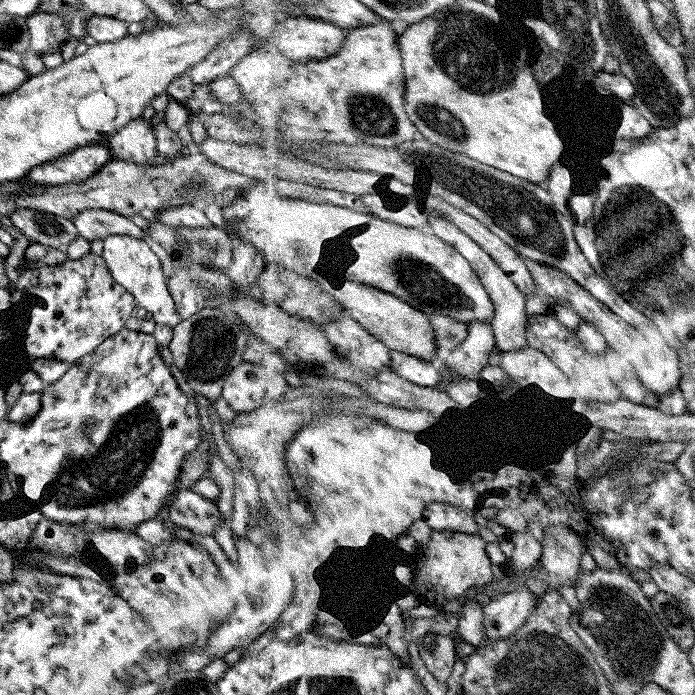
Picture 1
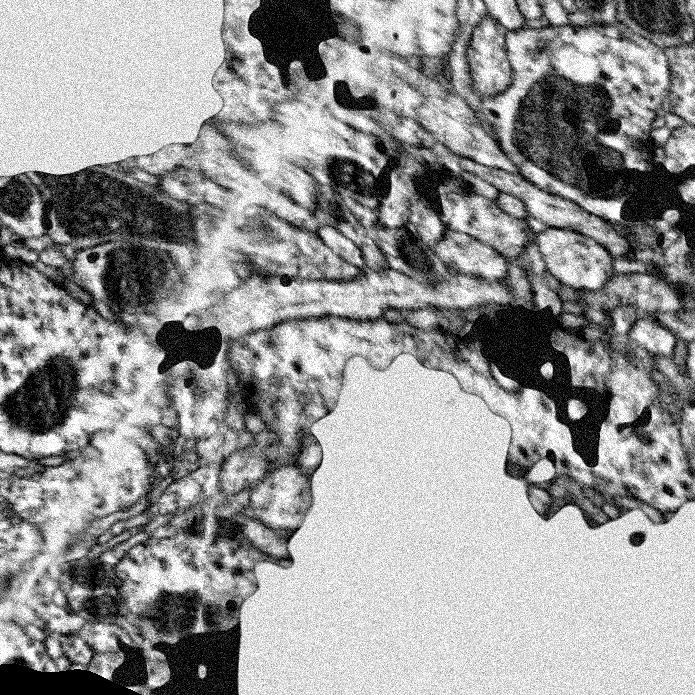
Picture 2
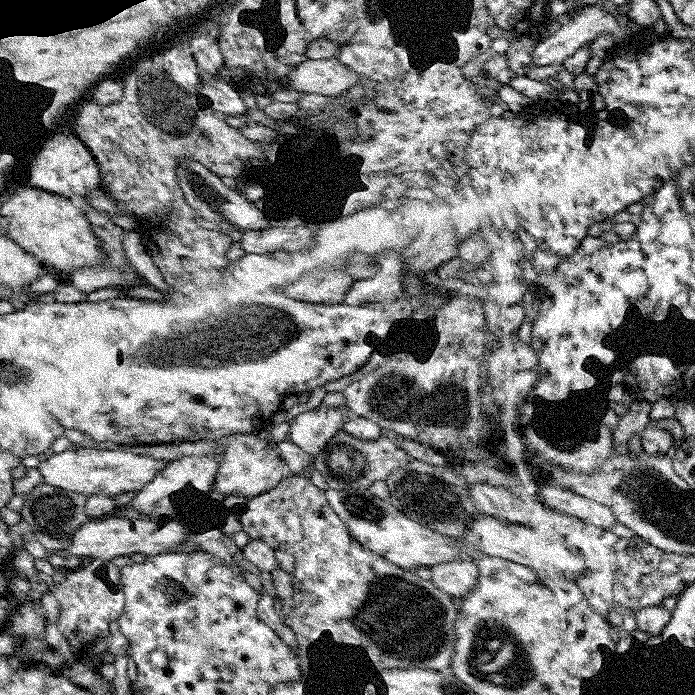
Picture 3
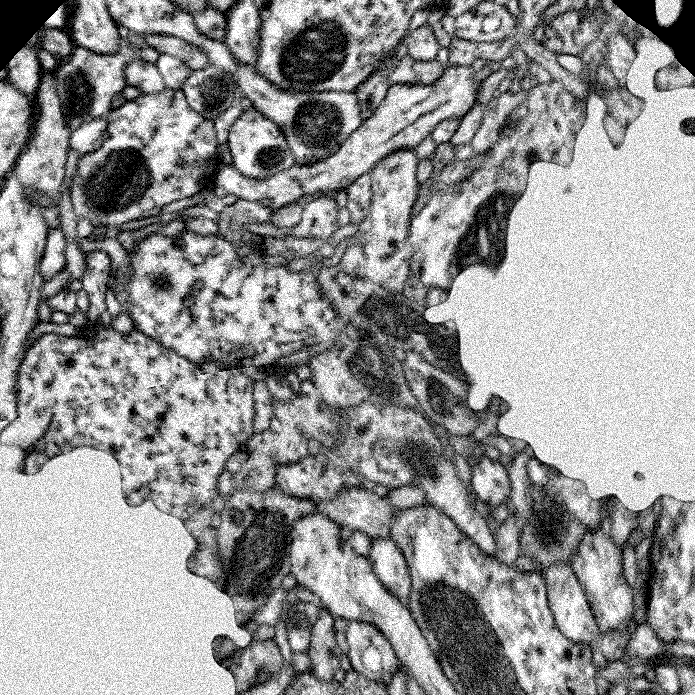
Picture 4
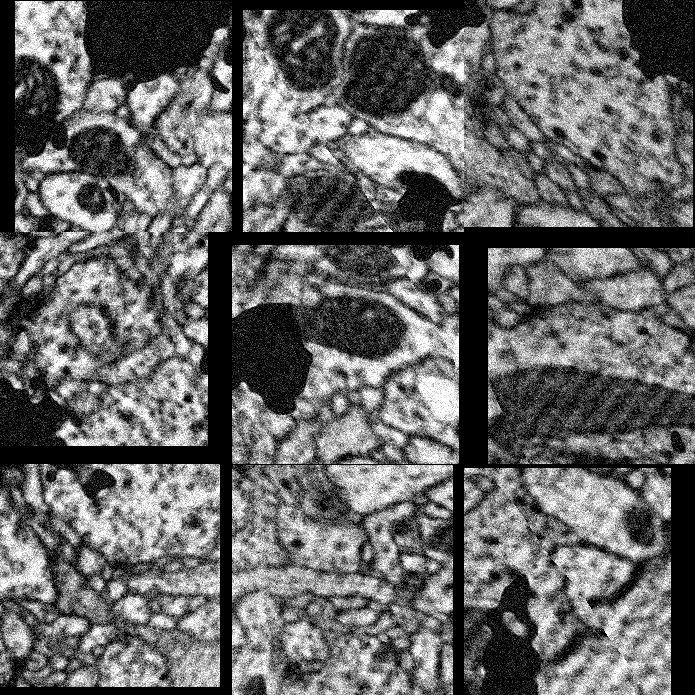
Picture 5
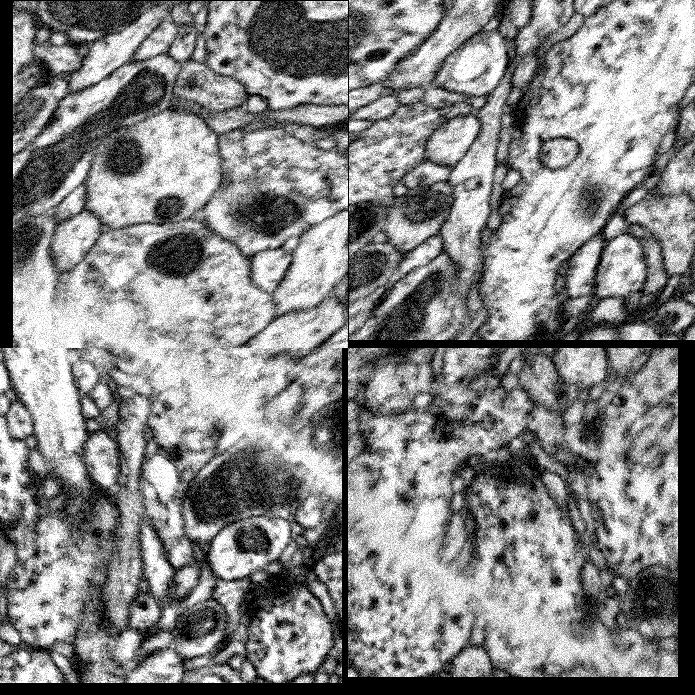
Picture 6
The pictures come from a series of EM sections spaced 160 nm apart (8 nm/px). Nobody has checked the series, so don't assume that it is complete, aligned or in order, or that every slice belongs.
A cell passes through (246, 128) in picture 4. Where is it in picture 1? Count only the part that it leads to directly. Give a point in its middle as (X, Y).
(131, 262)

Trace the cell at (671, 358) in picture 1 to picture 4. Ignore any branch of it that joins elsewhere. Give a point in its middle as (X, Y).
(569, 608)

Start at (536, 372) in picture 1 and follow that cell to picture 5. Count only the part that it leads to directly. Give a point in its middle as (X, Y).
(582, 256)

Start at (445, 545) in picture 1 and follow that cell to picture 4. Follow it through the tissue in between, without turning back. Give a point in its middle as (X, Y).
(372, 655)

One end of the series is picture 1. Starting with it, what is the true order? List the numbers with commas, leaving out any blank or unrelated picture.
1, 2, 6, 3, 5, 4

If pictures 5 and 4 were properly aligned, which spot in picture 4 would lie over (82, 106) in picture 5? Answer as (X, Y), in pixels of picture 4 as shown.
(343, 92)

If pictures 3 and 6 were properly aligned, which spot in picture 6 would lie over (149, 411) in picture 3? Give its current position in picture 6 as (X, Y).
(565, 85)

